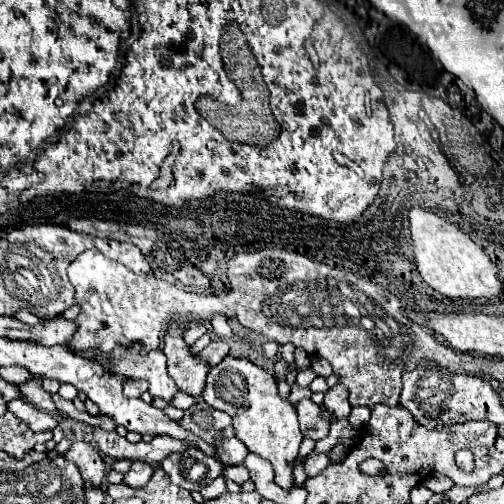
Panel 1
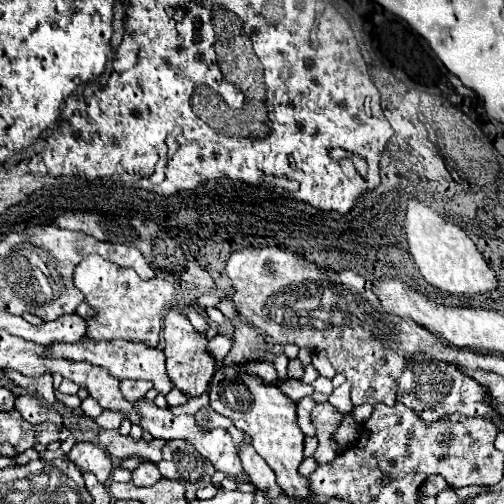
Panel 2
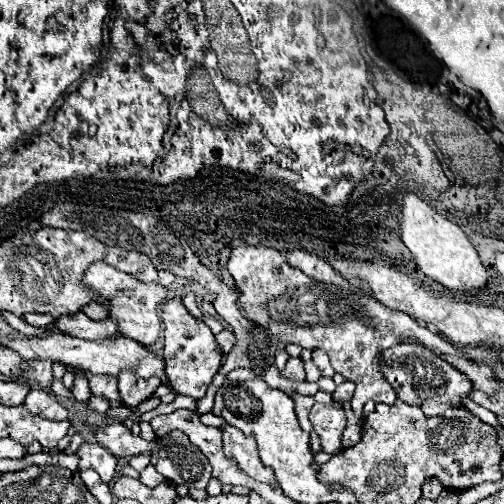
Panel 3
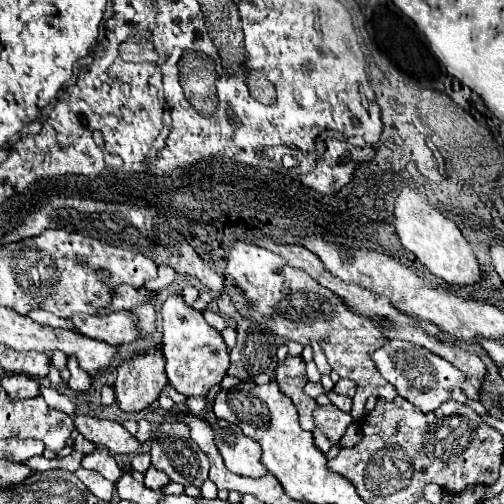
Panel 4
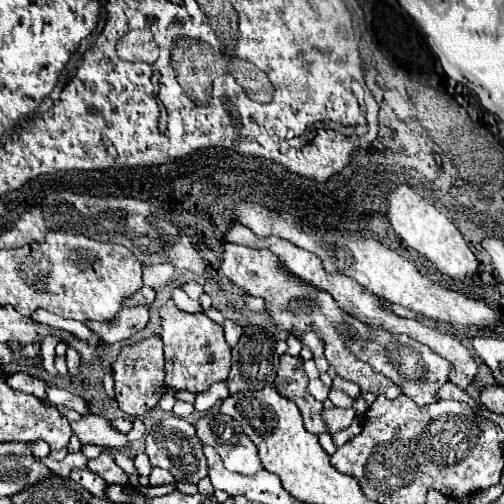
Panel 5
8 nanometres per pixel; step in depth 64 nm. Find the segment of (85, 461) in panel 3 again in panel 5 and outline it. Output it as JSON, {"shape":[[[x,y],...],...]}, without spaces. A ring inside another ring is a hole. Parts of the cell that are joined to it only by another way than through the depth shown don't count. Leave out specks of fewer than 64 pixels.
{"shape":[[[102,454],[96,460],[90,460],[88,468],[96,472],[106,484],[130,484],[128,474],[112,460],[110,454]]]}

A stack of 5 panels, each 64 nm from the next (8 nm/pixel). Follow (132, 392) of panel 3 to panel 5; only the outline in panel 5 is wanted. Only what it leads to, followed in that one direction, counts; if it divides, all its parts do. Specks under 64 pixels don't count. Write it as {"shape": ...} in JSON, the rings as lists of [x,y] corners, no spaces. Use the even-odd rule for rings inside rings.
{"shape":[[[160,336],[144,338],[136,344],[124,346],[118,354],[116,362],[112,364],[114,382],[116,382],[116,400],[120,410],[124,410],[128,416],[142,416],[150,408],[158,404],[158,400],[164,396],[164,352],[162,352],[162,340]]]}

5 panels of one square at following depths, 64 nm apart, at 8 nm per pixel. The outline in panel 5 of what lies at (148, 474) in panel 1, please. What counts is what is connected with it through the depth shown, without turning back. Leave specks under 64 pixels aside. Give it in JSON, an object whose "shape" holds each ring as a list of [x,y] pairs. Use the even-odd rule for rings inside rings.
{"shape":[[[152,468],[152,474],[150,474],[150,484],[152,486],[162,486],[162,484],[172,484],[176,482],[174,476],[162,468]]]}

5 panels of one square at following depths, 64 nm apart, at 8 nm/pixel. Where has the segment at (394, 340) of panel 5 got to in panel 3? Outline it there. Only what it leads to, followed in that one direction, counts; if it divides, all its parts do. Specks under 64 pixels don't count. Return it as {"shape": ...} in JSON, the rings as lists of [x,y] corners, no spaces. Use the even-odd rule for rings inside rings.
{"shape":[[[400,342],[384,350],[380,354],[380,368],[384,378],[394,386],[398,398],[412,406],[418,406],[426,416],[436,416],[452,406],[462,408],[462,398],[466,398],[472,390],[472,382],[460,370],[420,344]]]}

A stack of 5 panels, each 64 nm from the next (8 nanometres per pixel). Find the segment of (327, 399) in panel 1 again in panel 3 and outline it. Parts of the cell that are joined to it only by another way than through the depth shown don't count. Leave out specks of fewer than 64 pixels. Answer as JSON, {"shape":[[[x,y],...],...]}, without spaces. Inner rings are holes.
{"shape":[[[344,380],[344,382],[336,388],[336,392],[332,394],[334,402],[344,402],[344,400],[350,400],[350,398],[352,398],[352,394],[354,394],[354,388],[356,388],[356,384],[354,384],[354,382]]]}

